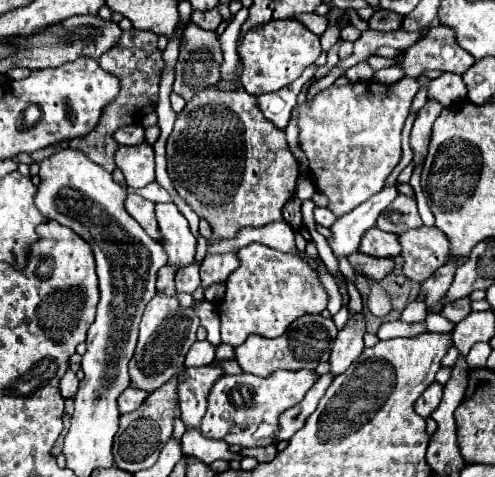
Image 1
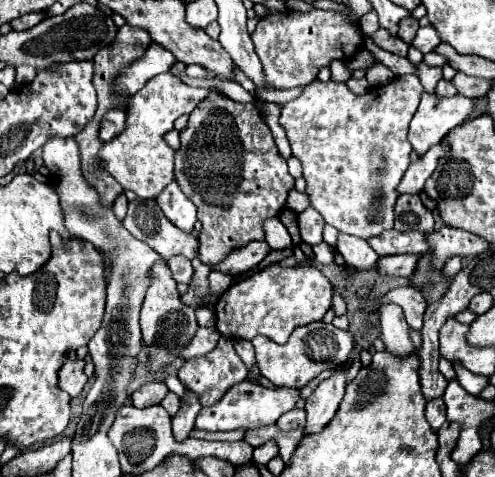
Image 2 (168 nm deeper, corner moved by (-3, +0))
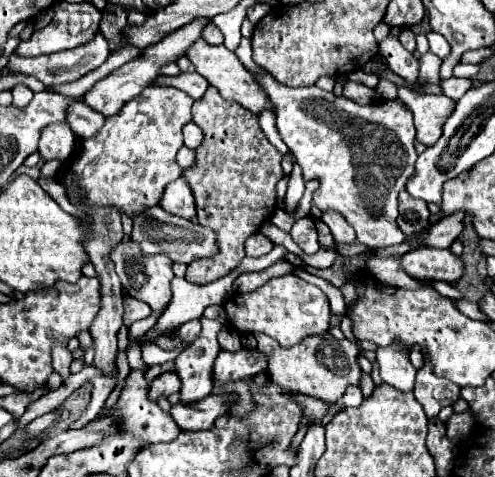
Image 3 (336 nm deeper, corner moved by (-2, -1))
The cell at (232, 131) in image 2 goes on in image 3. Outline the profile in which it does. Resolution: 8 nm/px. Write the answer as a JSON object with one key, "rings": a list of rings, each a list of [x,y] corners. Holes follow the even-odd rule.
{"rings":[[[209,86],[205,96],[193,104],[193,122],[205,132],[203,144],[195,150],[197,164],[183,172],[197,200],[197,220],[217,232],[219,254],[211,260],[197,260],[187,266],[185,280],[191,284],[209,284],[229,274],[245,256],[243,242],[259,232],[277,208],[275,186],[283,178],[283,154],[265,138],[257,114],[251,114],[237,102],[227,102]]]}

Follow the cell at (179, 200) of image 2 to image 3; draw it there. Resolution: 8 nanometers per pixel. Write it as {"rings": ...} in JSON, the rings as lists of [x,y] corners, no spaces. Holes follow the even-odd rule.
{"rings":[[[183,178],[171,182],[165,188],[161,208],[165,208],[171,214],[177,214],[181,218],[187,218],[187,220],[195,218],[195,198],[193,198],[189,184]]]}

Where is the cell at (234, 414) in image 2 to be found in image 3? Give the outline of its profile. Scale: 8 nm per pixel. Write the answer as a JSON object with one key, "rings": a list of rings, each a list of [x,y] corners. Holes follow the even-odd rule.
{"rings":[[[209,394],[199,402],[191,402],[191,406],[183,406],[183,402],[173,404],[169,414],[181,430],[207,430],[213,426],[215,418],[229,412],[229,404],[233,400],[235,400],[235,394],[229,394],[229,396]]]}

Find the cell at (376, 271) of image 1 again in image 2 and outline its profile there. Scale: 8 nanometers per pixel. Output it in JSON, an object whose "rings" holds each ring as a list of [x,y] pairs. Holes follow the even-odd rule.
{"rings":[[[386,255],[380,257],[376,267],[386,277],[410,277],[416,269],[420,255]]]}

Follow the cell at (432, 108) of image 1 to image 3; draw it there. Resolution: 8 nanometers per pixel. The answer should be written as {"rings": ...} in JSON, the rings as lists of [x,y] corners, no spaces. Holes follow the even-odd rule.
{"rings":[[[451,76],[449,80],[441,82],[441,88],[443,88],[445,96],[449,96],[451,100],[457,102],[471,88],[471,82],[473,80],[469,80],[469,78],[455,78],[455,76]]]}

